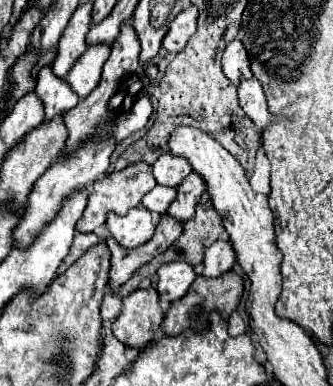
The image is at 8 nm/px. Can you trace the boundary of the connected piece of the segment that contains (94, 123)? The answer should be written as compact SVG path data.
M124 23L120 35L116 37L116 43L112 43L112 53L108 61L102 67L102 79L92 89L92 93L82 99L74 109L70 109L64 115L64 123L68 129L68 145L64 147L64 153L74 151L86 137L108 137L112 131L116 141L126 139L128 135L144 129L146 121L152 115L152 103L148 99L148 87L150 79L144 73L144 65L140 65L140 43L136 37L136 31L132 25Z

